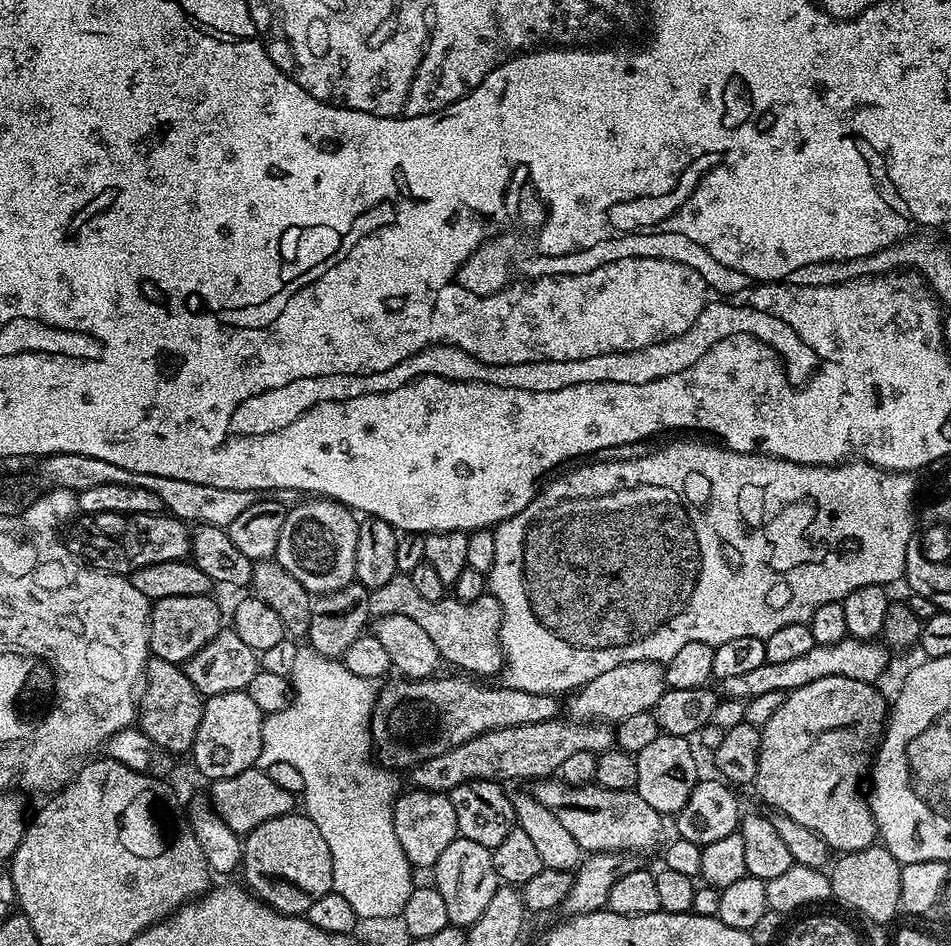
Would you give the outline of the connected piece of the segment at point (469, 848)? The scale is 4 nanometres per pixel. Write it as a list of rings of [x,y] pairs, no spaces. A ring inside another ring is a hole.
[[[457,835],[446,850],[442,850],[442,858],[434,865],[436,880],[434,887],[446,905],[449,925],[467,930],[472,927],[478,918],[482,918],[482,910],[490,906],[490,898],[494,898],[501,881],[494,870],[492,861],[492,849],[486,846],[478,846],[478,842],[470,842],[466,837]]]

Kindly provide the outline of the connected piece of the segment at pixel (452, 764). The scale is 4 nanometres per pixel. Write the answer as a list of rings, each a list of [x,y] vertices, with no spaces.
[[[571,718],[530,722],[483,732],[480,736],[470,738],[470,742],[462,742],[444,754],[414,766],[408,775],[413,787],[443,793],[471,780],[533,782],[559,773],[566,758],[573,754],[599,754],[613,747],[615,743],[616,729],[608,722],[577,722]]]

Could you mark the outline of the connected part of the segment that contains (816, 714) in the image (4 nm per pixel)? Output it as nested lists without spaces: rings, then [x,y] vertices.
[[[841,676],[818,678],[818,682],[806,682],[806,686],[798,686],[785,695],[782,706],[778,706],[778,710],[774,710],[774,715],[771,716],[770,722],[766,722],[764,727],[760,729],[760,753],[758,754],[758,770],[756,771],[754,788],[760,791],[761,798],[769,804],[769,809],[772,812],[780,812],[786,818],[798,822],[801,826],[814,830],[814,834],[818,834],[823,838],[832,847],[833,853],[836,854],[862,850],[863,848],[868,848],[871,844],[877,843],[878,840],[872,807],[868,805],[868,796],[865,789],[864,792],[860,789],[863,784],[865,787],[866,777],[872,767],[876,750],[880,747],[880,742],[884,738],[884,729],[887,725],[890,711],[889,701],[887,699],[884,701],[883,694],[876,687],[877,685],[872,682],[858,682],[854,678],[842,678]]]

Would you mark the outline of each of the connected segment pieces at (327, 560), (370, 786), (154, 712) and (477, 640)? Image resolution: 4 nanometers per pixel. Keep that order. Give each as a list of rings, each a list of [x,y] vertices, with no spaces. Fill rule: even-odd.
[[[327,498],[301,499],[285,511],[282,530],[278,534],[278,546],[274,559],[287,572],[294,574],[294,578],[298,578],[298,582],[302,582],[302,586],[310,593],[323,594],[342,590],[342,586],[353,583],[356,579],[355,554],[358,551],[359,529],[357,513],[345,504],[339,504],[338,501]]]
[[[310,646],[298,647],[298,659],[294,661],[290,677],[289,702],[282,710],[265,715],[262,750],[256,759],[257,765],[264,770],[274,766],[274,762],[287,762],[298,769],[298,774],[302,774],[303,811],[314,822],[314,826],[318,826],[322,838],[326,838],[326,846],[330,846],[332,891],[346,898],[354,914],[362,918],[401,915],[406,898],[410,898],[414,887],[412,863],[406,854],[402,854],[398,834],[394,834],[392,805],[402,791],[400,780],[396,777],[399,775],[391,767],[381,766],[374,759],[370,725],[377,693],[378,688],[373,681],[350,674],[350,670],[346,670],[339,659],[320,656]]]
[[[149,659],[142,677],[142,691],[138,696],[140,731],[170,753],[187,753],[194,742],[194,734],[198,734],[198,722],[202,722],[203,709],[204,700],[200,691],[194,686],[194,682],[190,682],[190,678],[186,678],[181,665]]]
[[[397,574],[384,586],[371,589],[368,597],[368,611],[373,617],[386,614],[402,614],[418,622],[426,634],[438,646],[441,657],[448,660],[464,674],[476,678],[488,678],[496,671],[503,669],[506,664],[504,649],[500,646],[500,624],[504,615],[500,603],[492,595],[486,594],[469,604],[463,604],[455,598],[445,598],[440,601],[426,601],[418,594],[409,575]],[[473,672],[473,673],[472,673]]]

